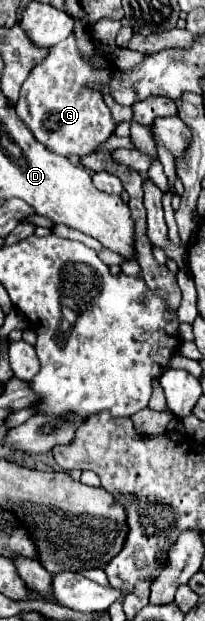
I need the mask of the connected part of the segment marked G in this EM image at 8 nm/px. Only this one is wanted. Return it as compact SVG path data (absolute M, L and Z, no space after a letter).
M72 32L66 40L52 46L46 60L30 72L22 84L16 112L32 130L34 138L52 152L62 156L86 156L116 130L112 112L106 106L102 92L92 90L88 84L100 82L106 86L114 80L114 72L116 68L112 64L96 68L92 62L84 60L76 44L76 32Z

